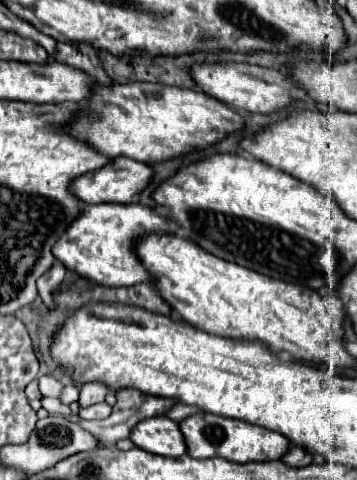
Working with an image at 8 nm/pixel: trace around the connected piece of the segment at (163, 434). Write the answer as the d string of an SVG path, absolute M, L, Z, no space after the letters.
M155 416L139 422L131 432L131 440L135 442L135 446L151 454L179 458L187 454L187 444L179 430L179 424L171 418Z

